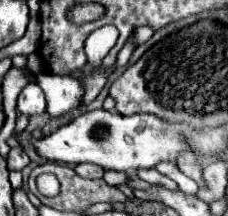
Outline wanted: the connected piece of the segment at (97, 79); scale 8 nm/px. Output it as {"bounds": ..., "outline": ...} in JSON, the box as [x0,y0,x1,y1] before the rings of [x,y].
{"bounds":[82,74,106,104],"outline":[[[94,74],[92,78],[84,80],[82,84],[84,84],[84,88],[86,88],[86,94],[84,94],[84,98],[82,98],[82,104],[90,104],[90,102],[100,94],[100,90],[106,86],[106,76]]]}

